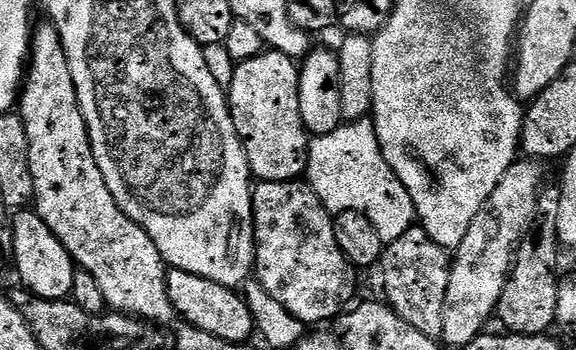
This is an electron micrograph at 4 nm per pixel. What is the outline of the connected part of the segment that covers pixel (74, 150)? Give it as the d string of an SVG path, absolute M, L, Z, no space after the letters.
M51 24L37 25L30 39L30 57L18 95L18 113L24 119L26 136L30 144L30 172L34 176L35 213L60 238L68 255L79 269L90 272L102 288L108 306L113 311L143 318L161 328L168 328L178 315L168 295L168 270L164 257L158 252L154 240L114 200L106 180L94 160L94 152L88 135L88 125L82 116L78 96L74 88L74 76L70 76L70 64L60 39L60 33Z

